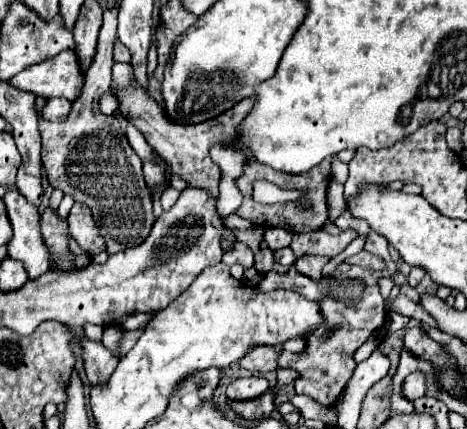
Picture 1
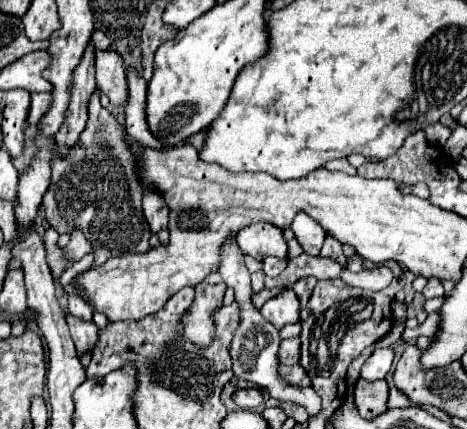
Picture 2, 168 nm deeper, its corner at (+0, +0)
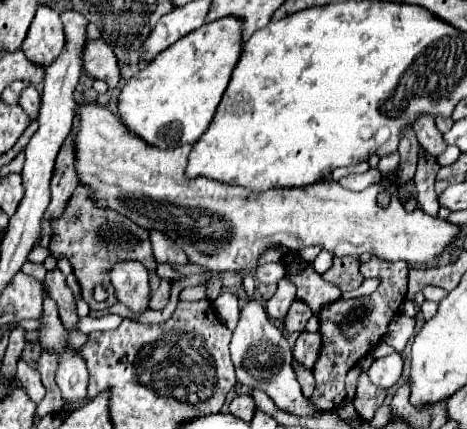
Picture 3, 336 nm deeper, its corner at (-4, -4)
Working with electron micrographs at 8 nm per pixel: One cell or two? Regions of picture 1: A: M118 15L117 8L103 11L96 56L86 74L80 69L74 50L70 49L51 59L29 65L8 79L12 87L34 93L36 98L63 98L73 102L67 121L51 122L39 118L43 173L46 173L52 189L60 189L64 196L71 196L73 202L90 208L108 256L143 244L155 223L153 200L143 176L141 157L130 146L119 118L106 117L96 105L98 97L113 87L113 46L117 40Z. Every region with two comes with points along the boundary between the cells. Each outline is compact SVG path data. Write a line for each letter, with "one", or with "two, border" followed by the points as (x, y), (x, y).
A: two, border (85, 74), (81, 88), (75, 102)

